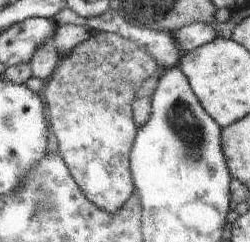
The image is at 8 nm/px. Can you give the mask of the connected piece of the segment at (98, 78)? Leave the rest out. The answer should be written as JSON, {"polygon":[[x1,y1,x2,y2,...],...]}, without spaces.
{"polygon":[[99,32,68,53,47,80,43,96,48,104,52,133,58,140,57,151,88,201,108,213,120,211,135,193,128,155,139,128,134,120,135,96,139,87,149,77,159,77,162,69,145,47,112,32]]}

